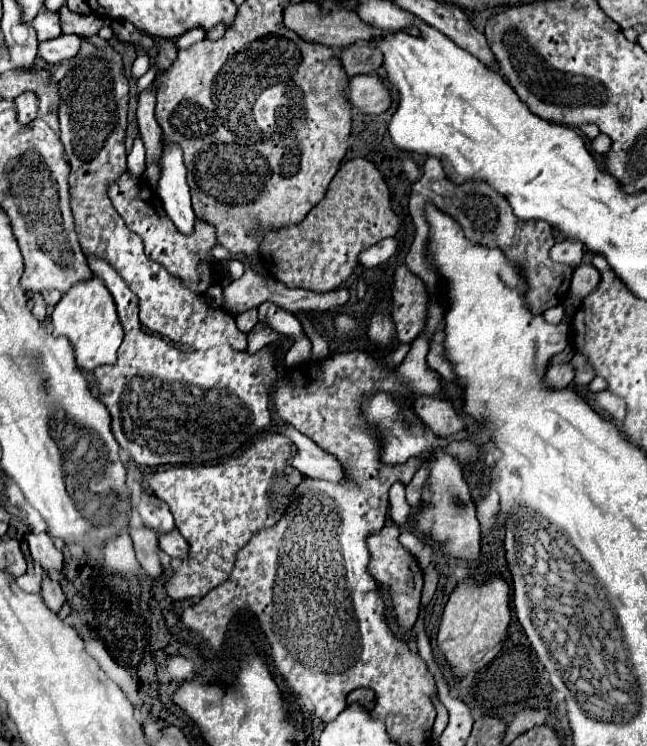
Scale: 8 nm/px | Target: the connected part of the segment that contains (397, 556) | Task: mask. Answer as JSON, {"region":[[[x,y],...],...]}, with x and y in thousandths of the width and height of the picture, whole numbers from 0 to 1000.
{"region":[[[598,704],[583,714],[573,714],[567,720],[567,733],[573,741],[570,757],[567,757],[567,768],[595,790],[601,790],[604,795],[604,806],[607,806],[607,824],[617,835],[617,840],[623,846],[632,846],[641,832],[645,832],[645,822],[648,822],[648,803],[651,803],[651,787],[654,787],[654,765],[645,755],[645,749],[617,728],[617,706]]]}

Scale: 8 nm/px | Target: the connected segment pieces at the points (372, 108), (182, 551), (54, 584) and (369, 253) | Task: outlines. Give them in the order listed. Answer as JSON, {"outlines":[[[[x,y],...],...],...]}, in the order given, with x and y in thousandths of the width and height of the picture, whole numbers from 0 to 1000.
{"outlines":[[[[552,101],[539,109],[539,138],[564,154],[586,154],[604,143],[607,133],[601,127],[598,141],[598,117],[586,101]]],[[[274,709],[246,717],[246,733],[249,733],[258,744],[274,747],[274,749],[286,749],[286,747],[289,747],[289,739],[292,739],[289,725],[280,720],[280,714],[277,714]]],[[[66,765],[66,771],[63,771],[63,779],[66,779],[66,784],[63,784],[63,798],[66,798],[73,814],[88,822],[88,819],[97,814],[97,808],[100,808],[100,798],[97,798],[97,792],[94,792],[94,784],[91,784],[91,779],[88,779],[85,773],[73,771],[70,765]]],[[[601,318],[601,320],[592,320],[589,326],[583,326],[583,328],[570,331],[570,334],[564,334],[564,336],[555,342],[555,353],[558,353],[561,358],[580,358],[580,355],[598,350],[611,336],[614,336],[614,326],[611,326],[611,320]]]]}

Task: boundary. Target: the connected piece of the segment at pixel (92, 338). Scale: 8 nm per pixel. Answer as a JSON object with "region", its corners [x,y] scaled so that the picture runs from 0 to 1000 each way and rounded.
{"region":[[[144,369],[138,377],[119,379],[104,393],[97,393],[82,414],[79,428],[85,438],[82,449],[97,449],[113,462],[122,495],[144,497],[153,489],[181,484],[181,465],[190,457],[190,438],[181,428],[178,403],[150,369]]]}

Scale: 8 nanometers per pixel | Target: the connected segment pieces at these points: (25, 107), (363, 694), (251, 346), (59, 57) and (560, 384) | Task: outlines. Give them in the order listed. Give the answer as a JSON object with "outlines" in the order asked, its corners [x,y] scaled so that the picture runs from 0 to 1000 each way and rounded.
{"outlines":[[[[36,125],[36,127],[29,127],[29,130],[20,135],[20,141],[23,141],[23,146],[26,146],[26,160],[29,160],[29,165],[42,168],[42,165],[48,165],[48,162],[57,157],[57,141],[60,141],[60,135],[57,135],[54,127]]],[[[549,924],[539,929],[536,942],[558,942],[564,950],[573,953],[580,945],[580,929],[577,929],[577,924]]],[[[399,432],[391,442],[382,448],[382,472],[393,475],[408,464],[431,457],[433,449],[414,436]]],[[[91,47],[85,52],[60,58],[60,76],[76,87],[88,87],[100,79],[116,76],[122,68],[122,47]]],[[[873,484],[873,487],[852,489],[849,500],[842,503],[842,511],[858,521],[870,521],[886,511],[886,505],[889,505],[889,495],[886,495],[883,484]]]]}

